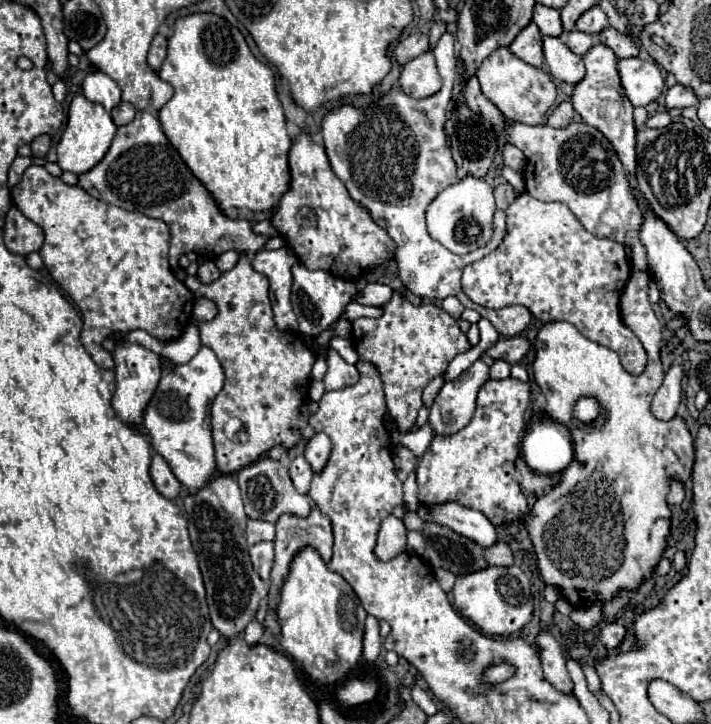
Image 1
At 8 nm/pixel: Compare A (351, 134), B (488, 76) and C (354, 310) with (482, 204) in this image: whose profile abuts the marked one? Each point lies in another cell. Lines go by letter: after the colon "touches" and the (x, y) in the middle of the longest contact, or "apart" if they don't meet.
A: touches (441, 243)
B: apart
C: apart

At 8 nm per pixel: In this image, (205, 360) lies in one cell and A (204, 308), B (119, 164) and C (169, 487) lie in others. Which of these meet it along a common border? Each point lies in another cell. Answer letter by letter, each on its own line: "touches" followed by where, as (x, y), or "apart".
A: apart
B: apart
C: touches (169, 467)

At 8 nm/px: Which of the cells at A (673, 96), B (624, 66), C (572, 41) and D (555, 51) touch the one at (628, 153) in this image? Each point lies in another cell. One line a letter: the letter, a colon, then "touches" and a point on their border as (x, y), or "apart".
A: apart
B: touches (621, 85)
C: touches (589, 48)
D: touches (584, 71)

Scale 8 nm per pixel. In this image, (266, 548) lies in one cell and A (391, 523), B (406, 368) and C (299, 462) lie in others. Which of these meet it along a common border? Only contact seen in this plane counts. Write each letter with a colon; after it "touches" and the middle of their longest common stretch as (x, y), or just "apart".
A: apart
B: apart
C: apart

